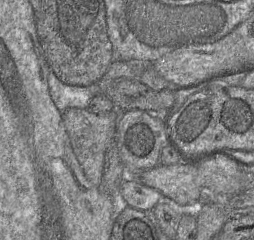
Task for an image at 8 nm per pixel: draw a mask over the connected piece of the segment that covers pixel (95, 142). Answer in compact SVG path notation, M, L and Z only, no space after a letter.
M70 108L62 115L74 154L85 176L96 187L101 186L105 154L109 147L113 145L117 124L122 112L125 111L119 111L115 108L105 114L95 114L87 109Z

